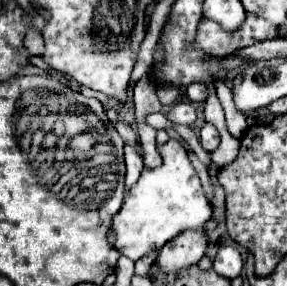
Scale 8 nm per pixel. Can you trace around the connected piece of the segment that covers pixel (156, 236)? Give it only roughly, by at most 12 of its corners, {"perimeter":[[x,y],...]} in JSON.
{"perimeter":[[158,147],[112,221],[132,261],[212,217],[186,147]]}

